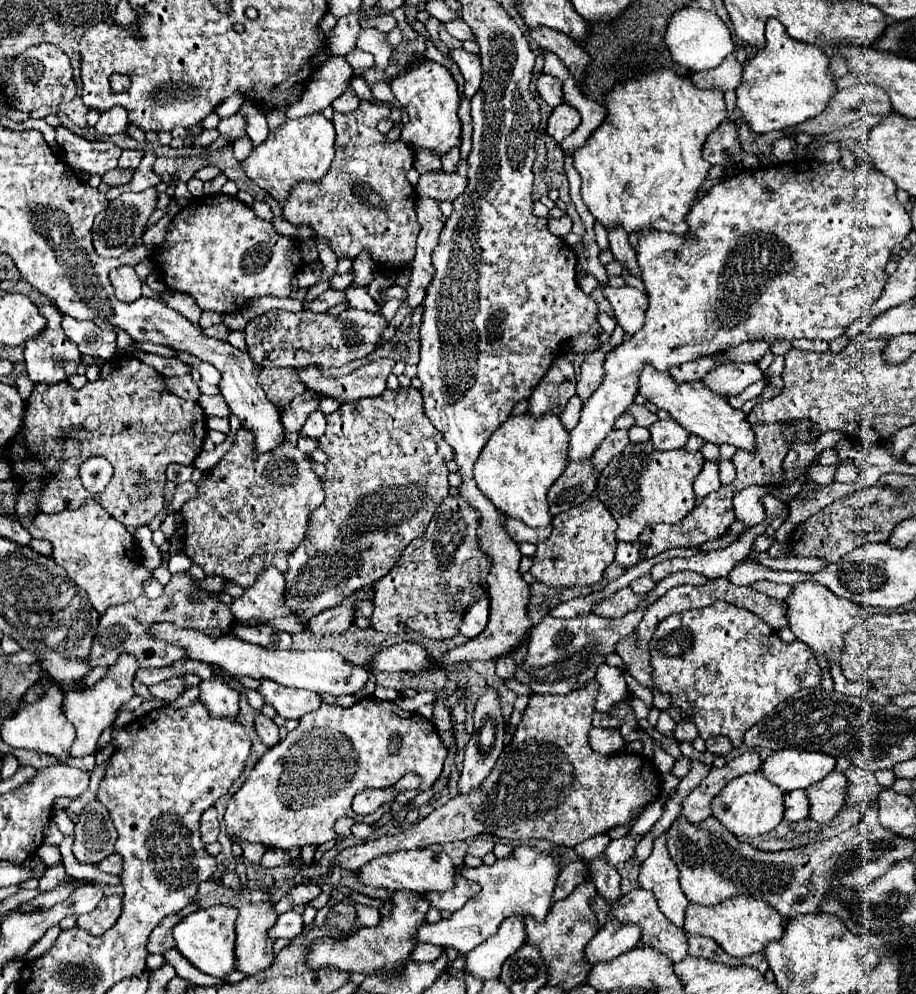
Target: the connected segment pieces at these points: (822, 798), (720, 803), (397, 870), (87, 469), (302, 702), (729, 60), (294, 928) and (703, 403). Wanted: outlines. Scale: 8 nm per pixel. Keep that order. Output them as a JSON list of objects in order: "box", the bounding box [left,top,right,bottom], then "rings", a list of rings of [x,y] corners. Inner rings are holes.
[{"box":[807,770,847,822],"rings":[[[831,770],[821,782],[809,786],[807,788],[809,818],[817,822],[833,820],[845,802],[845,790],[847,778],[837,770]]]},{"box":[711,772,783,838],"rings":[[[761,772],[731,780],[711,802],[711,816],[717,818],[737,838],[749,838],[771,832],[783,820],[783,792],[777,790]]]},{"box":[359,848,455,894],"rings":[[[429,848],[403,850],[375,858],[359,868],[359,878],[369,886],[383,886],[389,890],[409,890],[417,894],[445,892],[455,886],[455,866],[445,852],[433,852]]]},{"box":[79,456,113,494],"rings":[[[95,456],[95,458],[89,458],[89,460],[85,460],[81,464],[79,474],[81,474],[85,490],[89,490],[91,494],[95,494],[99,490],[105,490],[105,486],[111,480],[113,468],[111,468],[111,464],[105,458]]]},{"box":[259,678,321,718],"rings":[[[269,678],[259,680],[259,694],[263,696],[265,704],[273,706],[283,718],[301,718],[303,714],[317,710],[317,706],[321,704],[317,694],[281,686],[279,682],[273,682]]]},{"box":[691,54,743,90],"rings":[[[729,54],[725,58],[725,62],[721,62],[721,66],[717,66],[717,70],[693,72],[691,78],[697,86],[703,86],[703,88],[735,90],[741,82],[741,70],[743,70],[743,64],[739,64],[737,58],[733,54]]]},{"box":[269,912,303,940],"rings":[[[285,912],[277,918],[275,926],[269,930],[269,938],[271,940],[279,940],[279,938],[295,938],[297,934],[303,932],[303,916],[297,912]]]},{"box":[639,366,753,450],"rings":[[[643,366],[639,374],[639,394],[653,402],[657,408],[667,410],[687,432],[703,438],[705,442],[723,444],[729,442],[735,448],[753,450],[753,430],[747,422],[743,410],[735,410],[727,404],[725,398],[717,398],[711,390],[705,390],[703,382],[675,382],[669,372],[659,372],[653,366]]]}]

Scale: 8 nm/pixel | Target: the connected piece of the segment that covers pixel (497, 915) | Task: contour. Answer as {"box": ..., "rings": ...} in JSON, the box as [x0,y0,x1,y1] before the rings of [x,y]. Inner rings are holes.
{"box":[417,846,559,954],"rings":[[[519,846],[511,852],[511,856],[495,860],[493,866],[481,864],[479,868],[461,866],[461,876],[481,886],[479,894],[473,896],[461,910],[453,912],[451,918],[441,920],[437,924],[423,924],[417,932],[419,942],[429,942],[437,946],[453,946],[459,954],[467,954],[475,946],[483,944],[489,936],[493,936],[501,922],[509,916],[533,916],[537,922],[547,916],[551,908],[551,894],[559,874],[559,860],[549,854],[539,854],[531,846]]]}

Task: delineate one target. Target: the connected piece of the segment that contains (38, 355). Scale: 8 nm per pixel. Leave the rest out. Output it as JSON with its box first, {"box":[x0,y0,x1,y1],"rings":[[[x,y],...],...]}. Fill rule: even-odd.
{"box":[25,304,81,382],"rings":[[[55,304],[39,306],[39,312],[47,318],[47,326],[35,338],[25,342],[25,360],[31,382],[61,382],[67,380],[61,360],[77,360],[81,352],[61,328],[61,310]]]}

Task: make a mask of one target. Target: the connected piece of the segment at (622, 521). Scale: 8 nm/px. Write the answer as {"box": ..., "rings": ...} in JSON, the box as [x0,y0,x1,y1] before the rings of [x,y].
{"box":[597,442,705,542],"rings":[[[631,442],[631,444],[629,444],[629,446],[619,454],[619,456],[615,456],[615,458],[613,458],[613,492],[601,492],[601,486],[599,486],[597,498],[599,498],[599,500],[609,508],[609,512],[613,514],[613,518],[615,518],[615,522],[617,522],[617,532],[615,532],[617,540],[623,540],[623,542],[635,542],[637,536],[641,534],[641,530],[645,530],[645,526],[659,524],[659,522],[675,524],[675,522],[679,522],[681,518],[685,518],[685,516],[693,510],[693,504],[695,504],[693,482],[695,482],[695,476],[701,472],[703,464],[705,464],[705,458],[703,458],[701,452],[687,452],[687,450],[683,450],[683,448],[679,448],[679,450],[669,450],[669,452],[661,452],[661,450],[653,450],[653,444],[651,444],[651,442],[641,442],[641,444],[633,444],[633,442]]]}

